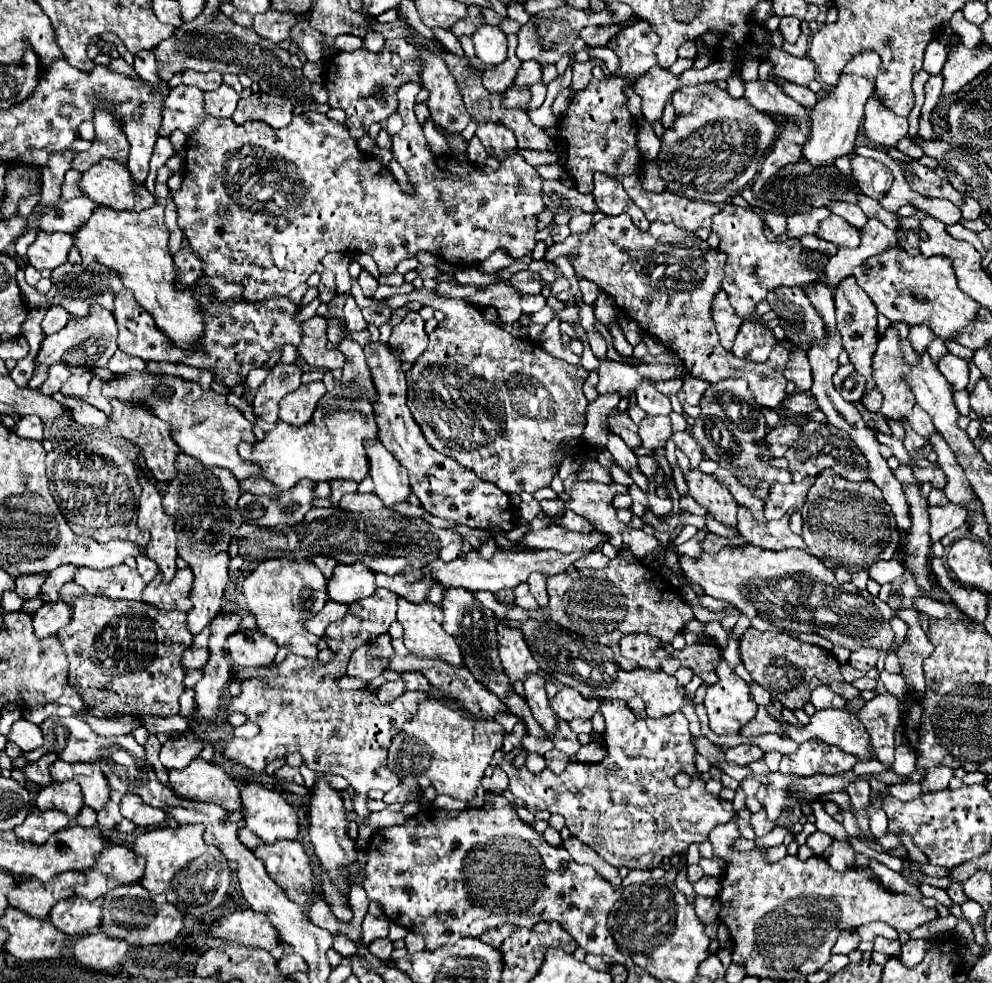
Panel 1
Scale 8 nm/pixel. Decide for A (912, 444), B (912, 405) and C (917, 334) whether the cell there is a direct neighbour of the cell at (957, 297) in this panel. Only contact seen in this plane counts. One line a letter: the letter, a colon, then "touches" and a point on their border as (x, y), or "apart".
A: apart
B: touches (904, 322)
C: touches (928, 325)

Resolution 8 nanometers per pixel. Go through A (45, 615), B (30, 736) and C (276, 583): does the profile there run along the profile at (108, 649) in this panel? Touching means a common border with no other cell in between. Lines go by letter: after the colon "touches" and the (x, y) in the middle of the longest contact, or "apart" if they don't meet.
A: touches (71, 615)
B: apart
C: apart

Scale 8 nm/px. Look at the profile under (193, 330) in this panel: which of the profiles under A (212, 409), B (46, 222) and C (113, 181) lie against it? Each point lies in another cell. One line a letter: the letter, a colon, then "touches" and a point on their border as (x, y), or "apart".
A: apart
B: touches (85, 221)
C: touches (125, 209)

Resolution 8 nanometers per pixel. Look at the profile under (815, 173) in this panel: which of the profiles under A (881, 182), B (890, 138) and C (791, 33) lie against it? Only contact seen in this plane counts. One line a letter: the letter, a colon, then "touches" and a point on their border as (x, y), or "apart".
A: touches (857, 183)
B: apart
C: apart

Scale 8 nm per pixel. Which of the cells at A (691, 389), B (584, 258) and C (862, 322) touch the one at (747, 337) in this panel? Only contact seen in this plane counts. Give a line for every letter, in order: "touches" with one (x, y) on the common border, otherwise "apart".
A: apart
B: touches (753, 361)
C: apart

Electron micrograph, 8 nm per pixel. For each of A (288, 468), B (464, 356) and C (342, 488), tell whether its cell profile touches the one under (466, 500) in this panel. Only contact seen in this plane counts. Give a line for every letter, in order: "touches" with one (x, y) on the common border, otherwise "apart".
A: touches (376, 391)
B: touches (442, 452)
C: apart

